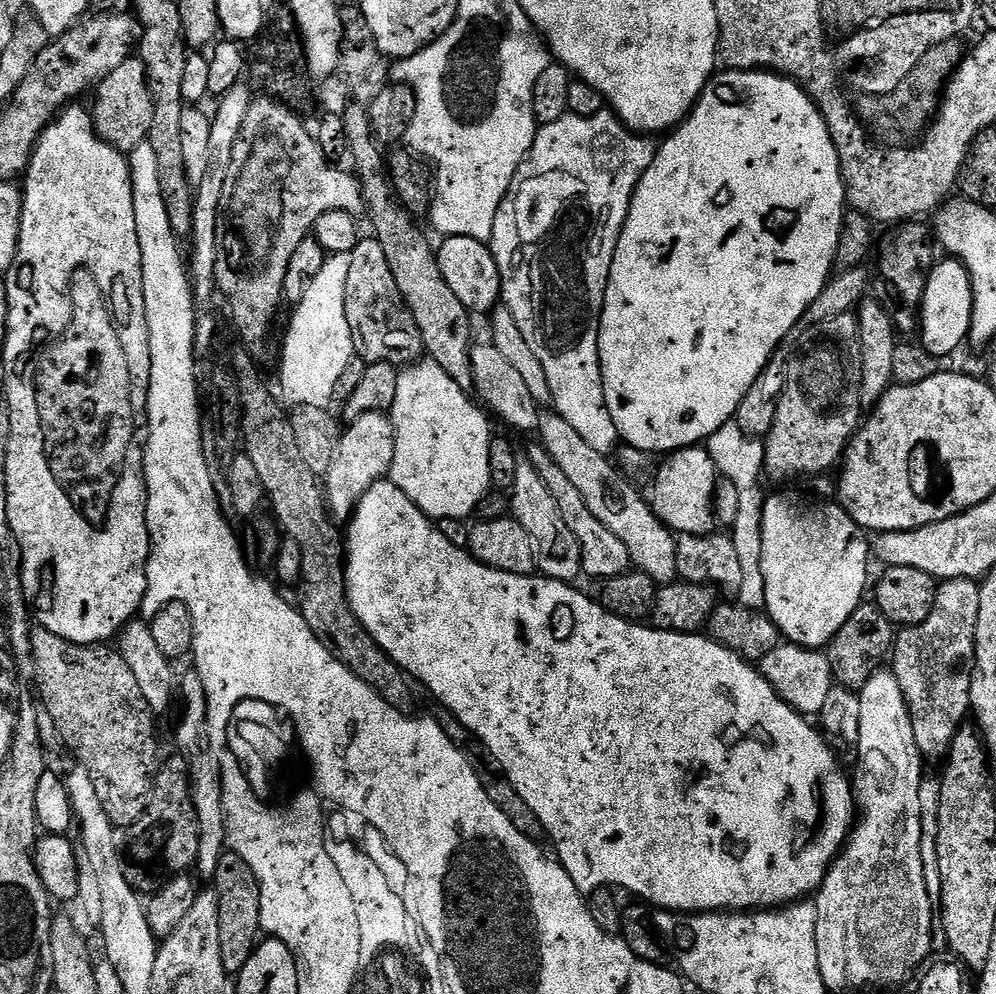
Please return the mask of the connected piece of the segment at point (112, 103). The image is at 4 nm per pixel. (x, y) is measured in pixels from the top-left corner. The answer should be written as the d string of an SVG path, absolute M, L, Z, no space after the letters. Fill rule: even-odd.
M139 55L128 57L118 70L113 70L95 89L94 123L101 136L122 153L130 154L151 137L154 102L148 85L146 66Z

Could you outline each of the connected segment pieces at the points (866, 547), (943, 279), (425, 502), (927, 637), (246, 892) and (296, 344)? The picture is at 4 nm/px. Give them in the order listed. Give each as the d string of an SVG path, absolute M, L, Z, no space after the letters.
M776 492L773 496L772 493L765 495L764 509L762 510L762 529L762 578L766 582L764 608L769 618L778 626L781 637L787 643L797 644L803 648L823 649L831 644L832 639L838 634L838 630L842 630L842 626L846 626L850 614L854 614L854 610L859 608L865 599L864 587L868 584L868 560L870 561L870 540L865 529L856 525L854 518L850 518L850 514L844 509L843 504L839 502L823 504L820 500L807 500L806 497L799 496L796 492Z
M944 258L944 261L933 263L932 273L928 275L928 285L924 291L924 304L920 307L920 327L918 329L919 343L924 349L937 358L945 358L951 352L956 352L960 348L960 343L964 344L968 339L968 331L971 322L971 284L967 271L960 261L953 258Z
M417 362L407 365L400 374L400 399L396 402L394 409L394 423L396 425L396 445L394 446L394 462L392 463L392 471L390 479L393 484L398 485L406 494L406 498L410 498L410 502L414 502L414 506L418 506L433 521L439 522L442 518L458 518L467 521L468 515L471 517L475 513L478 502L482 502L482 498L488 495L492 488L492 479L490 478L490 442L494 438L494 431L488 425L489 417L486 415L485 409L469 393L462 390L462 386L458 386L458 382L454 382L454 378L450 378L450 374L446 374L446 370L442 370L442 366L431 362Z
M975 579L970 580L945 580L936 589L934 598L934 610L926 622L915 624L913 628L901 627L895 633L894 643L890 653L890 670L898 678L898 686L902 686L902 694L906 698L908 713L914 726L914 738L918 742L918 750L925 761L937 760L943 761L947 757L954 734L965 723L964 719L969 719L972 699L970 698L970 686L972 685L972 670L976 662L976 627L978 626L978 610L980 609L980 584Z
M225 850L216 867L214 889L217 894L222 966L230 977L235 978L240 975L246 962L250 962L250 954L256 949L262 936L262 898L258 878L254 878L254 870L250 870L250 866L246 866L246 862L238 858L238 854Z
M329 255L322 270L299 297L296 313L284 336L284 353L280 356L280 388L283 399L296 408L328 408L335 401L339 375L354 359L353 335L346 319L346 273L350 270L347 256Z

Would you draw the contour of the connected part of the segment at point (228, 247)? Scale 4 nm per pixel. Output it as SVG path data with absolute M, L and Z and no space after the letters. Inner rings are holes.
M273 98L253 99L246 118L243 119L242 128L238 133L237 142L234 144L233 158L230 163L230 172L226 177L226 184L222 189L220 212L217 214L217 268L216 287L219 295L228 299L228 308L232 311L232 324L240 335L243 347L251 354L253 360L260 362L268 352L268 339L272 336L272 319L280 308L280 303L286 300L284 282L286 270L290 270L290 258L294 258L294 250L298 250L298 242L309 239L310 233L315 229L318 218L322 218L327 212L339 212L347 210L353 214L359 213L362 208L360 185L351 171L343 172L335 163L330 162L320 149L317 137L295 116L293 109L287 103L281 103Z

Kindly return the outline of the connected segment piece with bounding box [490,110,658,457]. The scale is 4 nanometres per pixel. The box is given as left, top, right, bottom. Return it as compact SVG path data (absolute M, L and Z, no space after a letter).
M611 110L599 112L590 118L569 114L558 118L558 122L543 125L537 131L536 141L532 143L532 149L529 150L527 158L521 162L520 169L517 170L510 182L510 190L504 196L502 206L494 218L494 230L490 241L490 247L500 271L500 290L503 303L510 310L510 314L514 314L514 322L518 322L518 330L522 330L522 335L526 337L526 343L530 346L530 350L534 350L538 362L542 362L542 370L546 370L546 382L550 382L550 394L552 395L551 407L559 416L566 418L566 422L570 422L572 429L592 449L598 450L598 454L606 457L611 457L612 451L618 446L621 447L622 441L618 434L618 426L614 426L614 418L610 418L610 410L606 406L606 394L604 393L602 370L600 369L600 351L598 350L600 315L604 309L604 295L606 294L614 250L618 246L620 231L624 229L624 223L628 217L632 195L642 178L642 174L646 174L650 162L654 162L656 157L658 144L657 141L652 140L655 139L633 132L631 128L621 124L620 119Z

